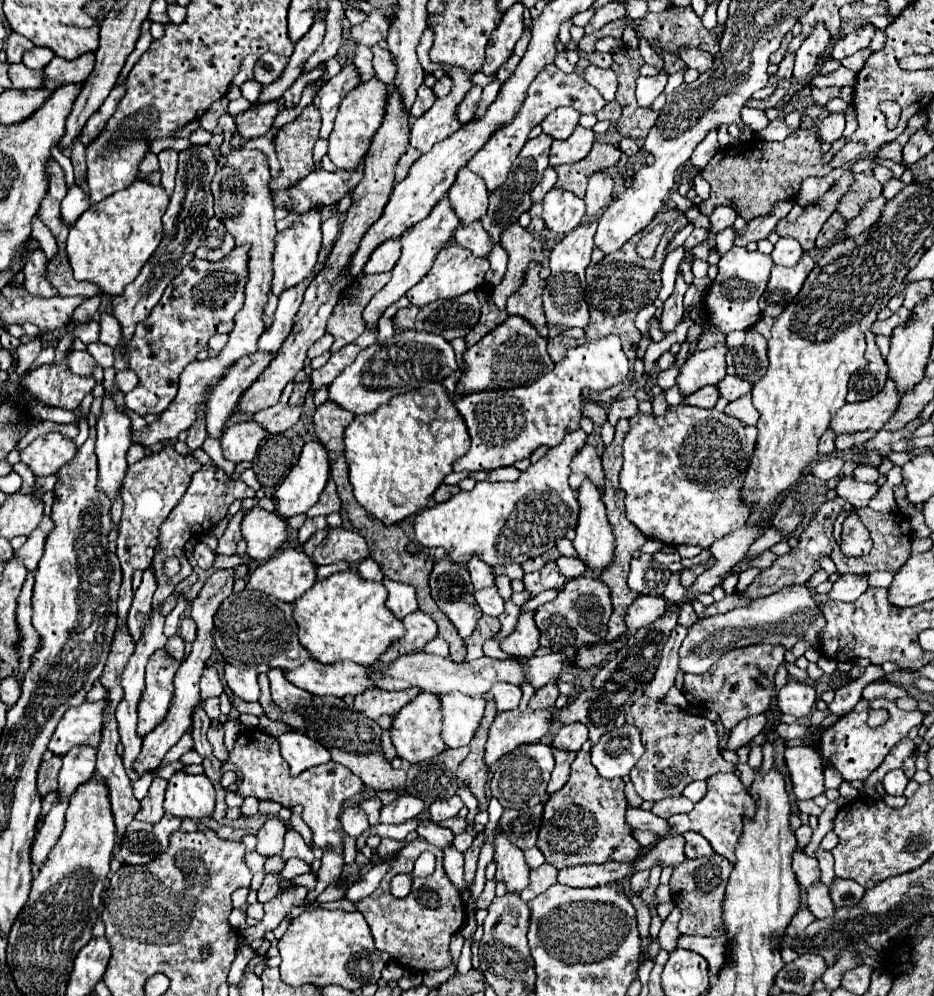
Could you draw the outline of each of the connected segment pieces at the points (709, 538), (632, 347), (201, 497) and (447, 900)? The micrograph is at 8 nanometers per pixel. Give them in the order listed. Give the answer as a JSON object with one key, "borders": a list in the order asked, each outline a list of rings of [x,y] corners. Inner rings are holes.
{"borders":[[[[675,405],[675,407],[669,407],[665,415],[661,417],[655,417],[653,413],[637,413],[633,419],[631,419],[631,431],[629,435],[625,437],[625,443],[623,443],[623,469],[621,469],[621,475],[619,475],[619,481],[621,481],[621,489],[627,493],[625,497],[625,509],[627,509],[627,519],[647,537],[647,539],[659,539],[667,545],[683,545],[683,543],[689,543],[689,545],[699,545],[699,547],[711,547],[715,541],[723,539],[725,535],[729,535],[731,531],[735,529],[741,529],[747,525],[747,519],[749,519],[749,509],[745,509],[741,505],[741,487],[743,487],[743,479],[745,479],[745,471],[747,471],[747,465],[749,465],[749,459],[753,455],[753,447],[755,447],[755,439],[757,439],[757,429],[755,427],[749,427],[749,425],[741,425],[739,421],[731,421],[729,415],[725,413],[719,413],[717,409],[701,409],[701,407],[691,407],[691,405]]],[[[673,209],[673,211],[663,211],[655,217],[655,221],[651,225],[661,225],[665,223],[665,233],[661,237],[661,243],[655,249],[655,255],[649,259],[643,259],[637,255],[635,247],[637,247],[637,237],[633,241],[629,241],[629,245],[625,245],[625,249],[611,253],[609,257],[605,257],[599,265],[591,265],[587,269],[587,287],[585,287],[585,301],[589,301],[589,311],[591,311],[591,323],[589,329],[585,331],[585,339],[583,341],[595,341],[599,337],[607,337],[607,335],[617,335],[623,343],[623,351],[629,357],[629,363],[635,363],[635,351],[639,347],[641,341],[641,331],[635,327],[635,315],[647,307],[653,305],[653,301],[657,299],[659,291],[661,291],[661,265],[665,259],[665,247],[667,243],[675,237],[675,233],[679,233],[689,221],[685,217],[685,213]]],[[[203,465],[191,479],[191,485],[183,497],[183,501],[169,513],[167,521],[161,525],[159,531],[159,545],[157,545],[157,553],[159,557],[169,557],[175,555],[181,561],[181,571],[183,571],[183,579],[187,579],[191,575],[191,565],[183,553],[185,543],[195,535],[195,531],[209,531],[219,519],[223,519],[227,515],[229,505],[235,499],[245,499],[245,497],[255,497],[255,491],[249,489],[241,479],[229,479],[229,481],[217,481],[215,479],[215,465]]],[[[417,839],[403,847],[399,851],[399,857],[393,865],[393,869],[383,877],[381,885],[373,895],[357,903],[359,913],[363,913],[365,921],[371,927],[371,933],[375,937],[375,947],[379,951],[387,951],[395,961],[399,961],[405,967],[417,969],[417,971],[431,971],[431,969],[445,969],[451,963],[449,943],[455,931],[461,929],[465,921],[465,905],[461,897],[457,897],[457,889],[453,889],[451,881],[445,877],[443,871],[443,851],[433,849],[423,839]],[[423,851],[431,851],[437,857],[437,867],[431,877],[413,877],[413,885],[407,897],[397,899],[391,893],[391,879],[399,873],[411,875],[413,873],[413,861]]]]}

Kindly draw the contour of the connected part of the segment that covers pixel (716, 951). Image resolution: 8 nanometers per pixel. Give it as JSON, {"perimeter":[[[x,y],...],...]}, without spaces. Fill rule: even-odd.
{"perimeter":[[[681,935],[677,947],[699,953],[707,959],[711,975],[715,975],[727,961],[727,937],[701,937],[701,935]]]}

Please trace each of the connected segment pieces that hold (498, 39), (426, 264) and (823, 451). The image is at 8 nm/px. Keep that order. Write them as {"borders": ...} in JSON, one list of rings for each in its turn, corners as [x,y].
{"borders":[[[[517,1],[515,5],[511,5],[505,11],[505,15],[501,17],[497,29],[491,33],[491,39],[487,43],[485,63],[483,63],[485,75],[497,73],[499,65],[505,63],[511,57],[515,43],[523,35],[523,9],[525,7],[523,7],[521,1]]],[[[443,197],[443,199],[433,207],[433,211],[431,211],[421,223],[417,223],[417,225],[411,229],[411,233],[405,233],[405,237],[401,237],[401,257],[399,257],[397,265],[395,265],[393,271],[391,271],[391,273],[393,273],[391,281],[369,301],[369,305],[367,305],[365,311],[363,311],[363,321],[365,321],[365,327],[367,327],[369,331],[375,331],[375,329],[377,329],[379,317],[383,315],[383,311],[385,311],[391,303],[399,301],[413,285],[417,285],[417,283],[429,273],[429,269],[433,267],[433,261],[437,259],[439,251],[441,251],[441,249],[449,243],[449,239],[453,237],[453,231],[457,229],[457,225],[459,225],[457,215],[453,213],[453,209],[451,209],[451,205],[449,205],[449,199]]],[[[825,433],[819,441],[819,455],[833,455],[835,453],[835,437],[833,433]]]]}

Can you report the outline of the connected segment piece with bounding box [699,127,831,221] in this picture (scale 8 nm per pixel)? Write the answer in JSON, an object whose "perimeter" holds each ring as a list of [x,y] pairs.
{"perimeter":[[[803,127],[797,133],[789,135],[781,143],[773,143],[771,145],[769,141],[763,141],[759,137],[753,137],[749,141],[741,141],[735,147],[719,149],[713,155],[713,159],[707,163],[707,167],[701,171],[703,179],[711,185],[711,197],[707,201],[703,201],[699,205],[699,209],[701,209],[703,215],[711,215],[717,205],[729,205],[745,221],[751,221],[755,217],[769,215],[779,201],[785,201],[785,199],[791,199],[793,201],[793,199],[797,199],[799,189],[801,189],[801,183],[807,177],[811,177],[811,175],[827,175],[831,171],[831,169],[823,169],[819,163],[821,163],[821,141],[817,139],[817,135],[815,135],[813,129],[803,129]]]}

